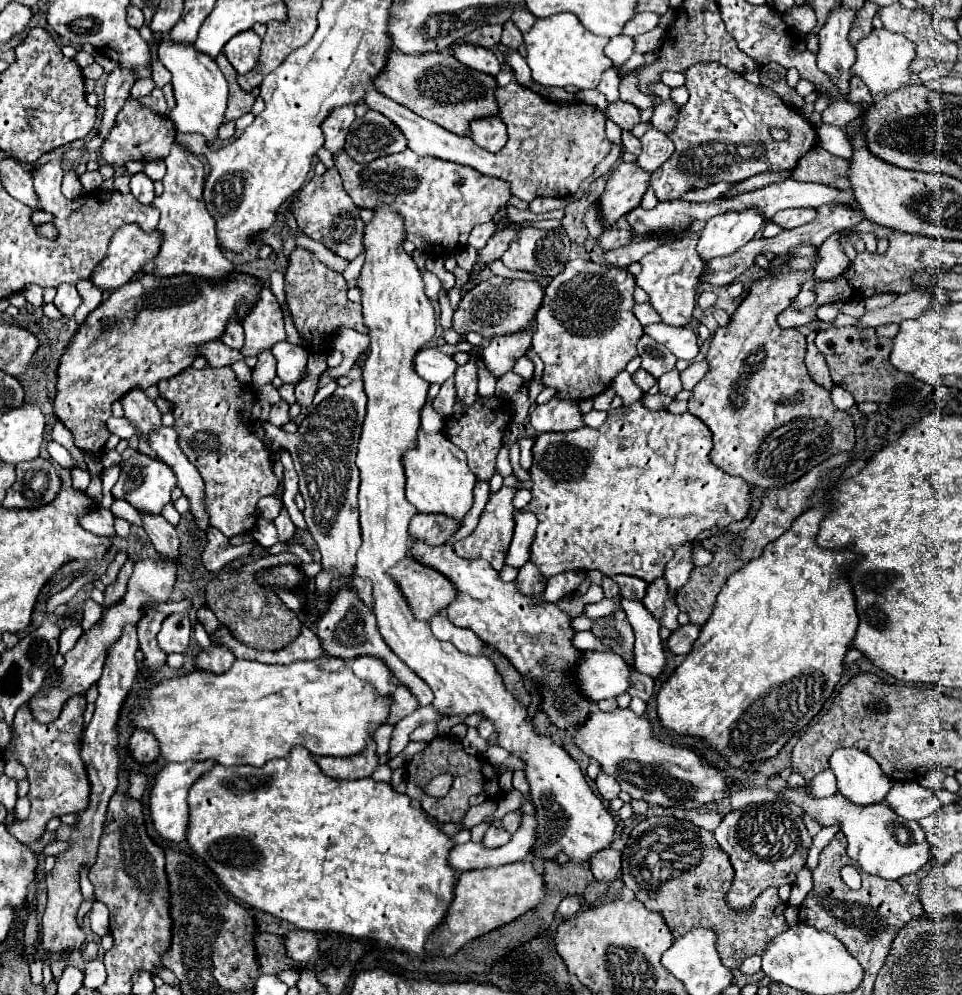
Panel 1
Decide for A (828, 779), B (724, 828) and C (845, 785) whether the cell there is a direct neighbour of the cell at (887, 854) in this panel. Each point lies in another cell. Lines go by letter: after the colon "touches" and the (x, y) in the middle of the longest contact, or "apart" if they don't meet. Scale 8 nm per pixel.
A: touches (818, 797)
B: touches (791, 806)
C: touches (857, 803)

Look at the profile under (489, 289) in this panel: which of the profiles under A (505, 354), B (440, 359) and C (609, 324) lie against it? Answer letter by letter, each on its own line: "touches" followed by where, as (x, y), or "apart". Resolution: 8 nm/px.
A: touches (509, 334)
B: apart
C: touches (540, 308)

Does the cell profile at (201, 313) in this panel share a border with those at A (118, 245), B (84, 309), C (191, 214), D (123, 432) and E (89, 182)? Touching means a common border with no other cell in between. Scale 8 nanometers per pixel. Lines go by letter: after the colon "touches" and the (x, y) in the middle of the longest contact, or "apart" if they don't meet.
A: touches (124, 283)
B: touches (93, 309)
C: touches (194, 275)
D: touches (106, 425)
E: apart

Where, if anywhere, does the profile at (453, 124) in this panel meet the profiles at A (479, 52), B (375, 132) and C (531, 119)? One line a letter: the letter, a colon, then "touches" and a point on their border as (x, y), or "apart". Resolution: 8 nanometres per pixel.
A: touches (471, 67)
B: apart
C: touches (418, 114)

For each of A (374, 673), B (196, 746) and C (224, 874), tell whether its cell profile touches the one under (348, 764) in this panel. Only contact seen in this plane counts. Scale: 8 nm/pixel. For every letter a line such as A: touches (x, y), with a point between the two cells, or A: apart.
A: apart
B: touches (344, 756)
C: touches (336, 777)

